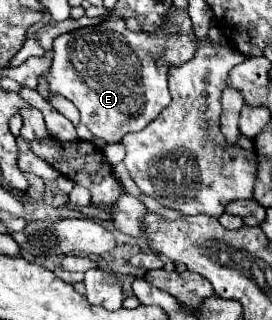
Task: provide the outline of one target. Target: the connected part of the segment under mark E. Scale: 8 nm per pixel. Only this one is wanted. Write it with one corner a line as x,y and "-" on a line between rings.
107,17
95,27
83,27
65,35
59,35
53,41
53,63
45,73
49,87
75,103
81,113
81,123
93,133
93,137
103,143
119,143
125,133
141,131
149,125
165,105
169,105
171,95
167,87
167,67
159,61
163,53
163,41
151,39
147,33
131,33
125,27
125,21
119,17

